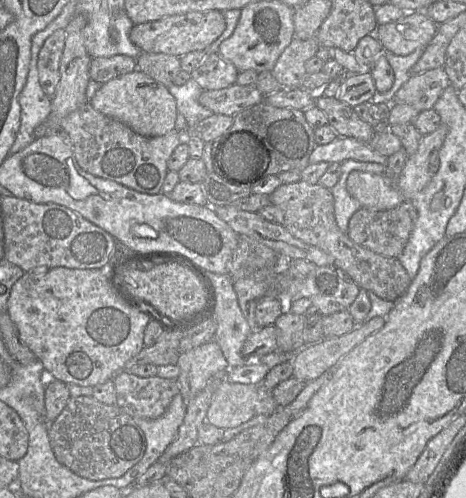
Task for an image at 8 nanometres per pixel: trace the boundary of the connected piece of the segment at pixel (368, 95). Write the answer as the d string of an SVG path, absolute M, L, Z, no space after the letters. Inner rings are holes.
M363 68L361 73L349 75L343 80L335 97L355 107L361 103L370 101L376 91L370 70Z

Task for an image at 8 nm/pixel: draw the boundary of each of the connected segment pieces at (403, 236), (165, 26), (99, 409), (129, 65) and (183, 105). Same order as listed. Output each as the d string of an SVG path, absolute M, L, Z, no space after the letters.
M413 201L403 203L388 210L376 210L361 207L350 218L347 235L356 244L375 253L398 257L403 251L417 219L417 210Z
M217 10L194 11L134 25L130 31L129 38L142 52L164 53L182 57L190 52L207 50L224 32L225 28L226 21L222 12Z
M92 396L70 397L61 414L49 424L49 440L58 462L90 480L121 477L146 451L146 437L134 419L117 405L103 404Z
M114 55L111 57L92 58L90 63L90 79L100 84L137 69L137 60L126 55Z
M193 79L181 86L173 84L167 89L175 98L177 111L186 118L188 127L194 126L214 114L199 103L198 99L203 89Z

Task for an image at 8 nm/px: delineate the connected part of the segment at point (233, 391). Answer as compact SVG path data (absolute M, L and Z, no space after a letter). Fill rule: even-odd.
M223 381L213 393L206 421L222 428L235 428L256 415L257 385Z

